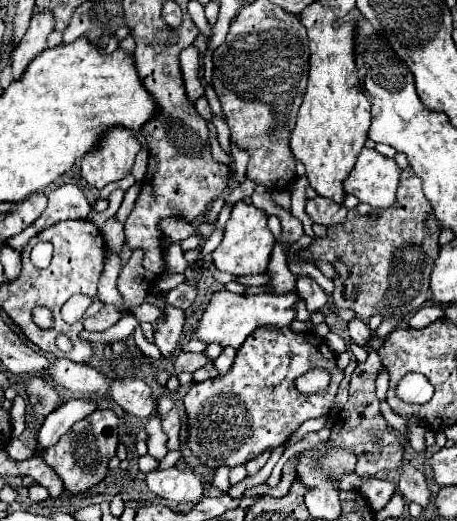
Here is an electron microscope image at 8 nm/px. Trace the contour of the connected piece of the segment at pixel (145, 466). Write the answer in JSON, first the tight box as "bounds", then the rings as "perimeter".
{"bounds":[137,454,160,474],"perimeter":[[[146,454],[145,456],[139,457],[137,460],[137,463],[138,463],[140,470],[144,474],[148,474],[158,469],[160,461],[155,459],[151,455]]]}

